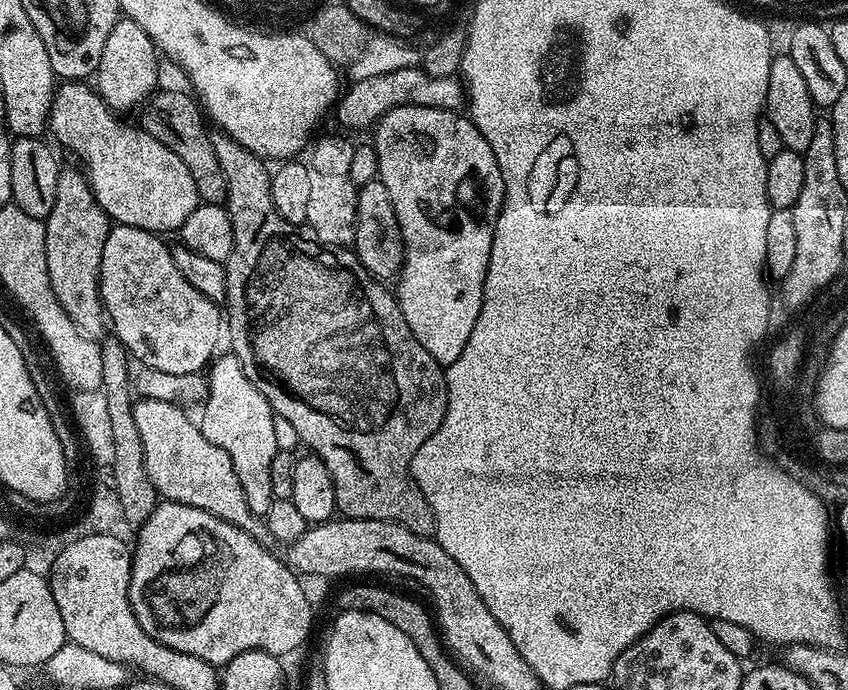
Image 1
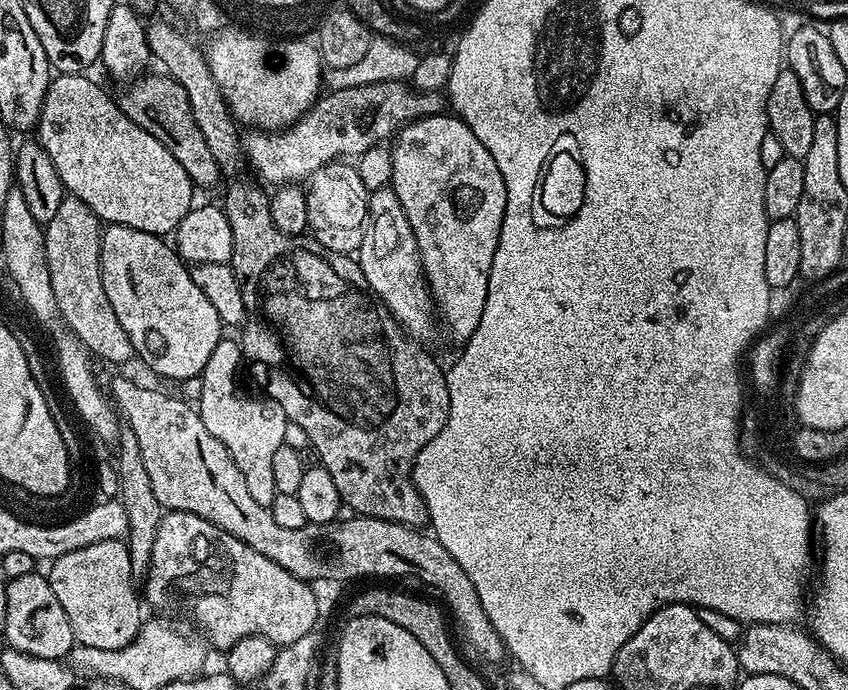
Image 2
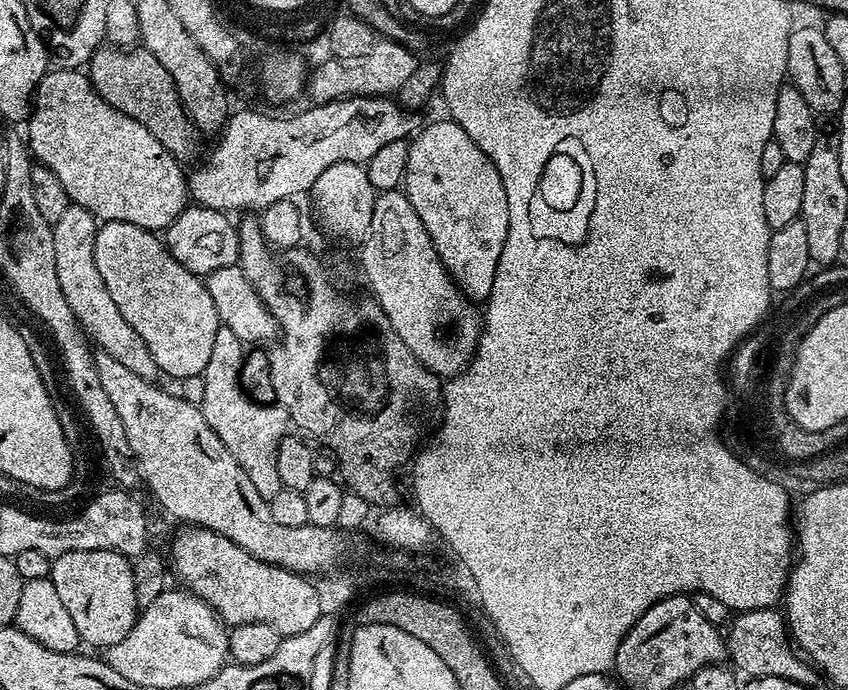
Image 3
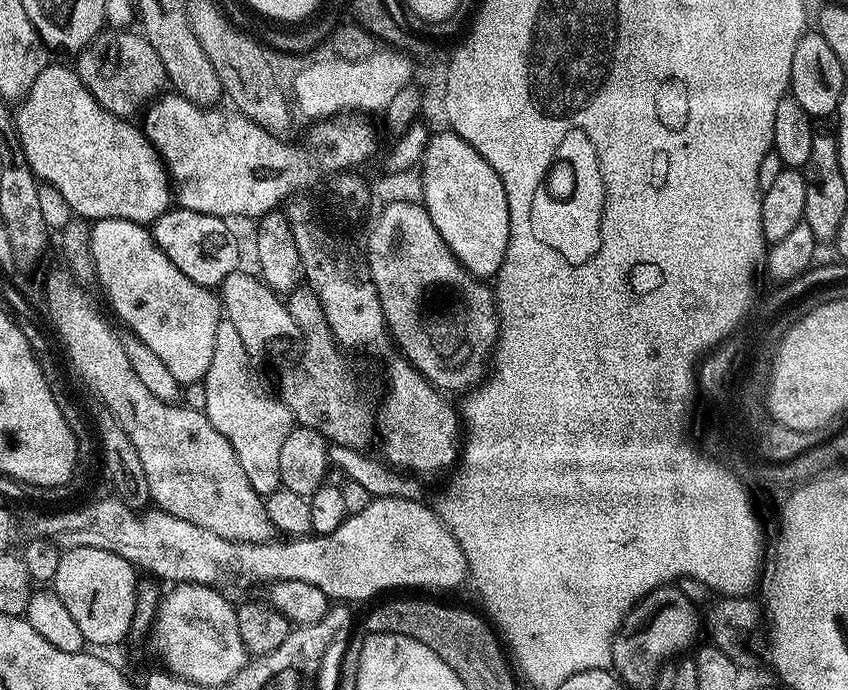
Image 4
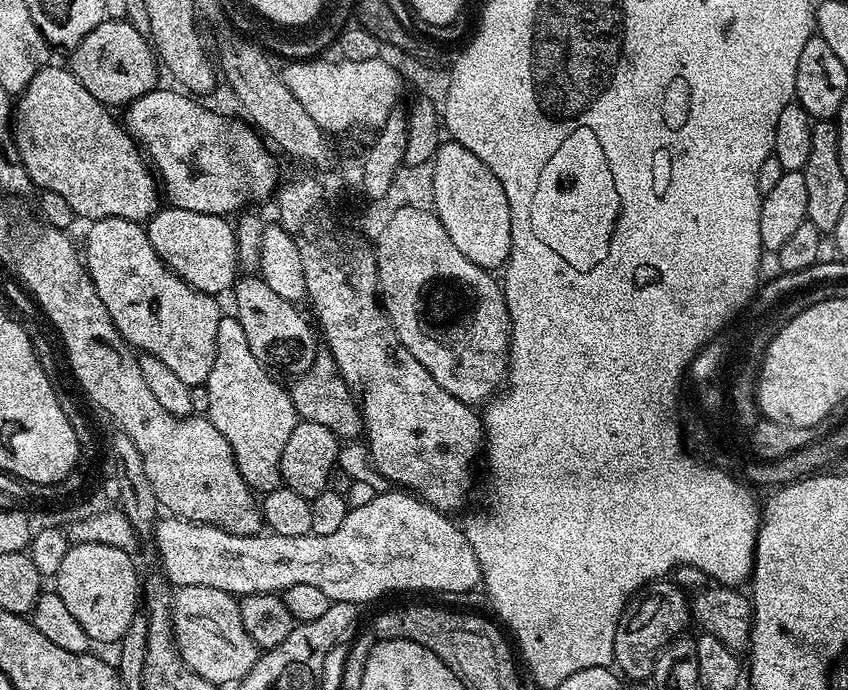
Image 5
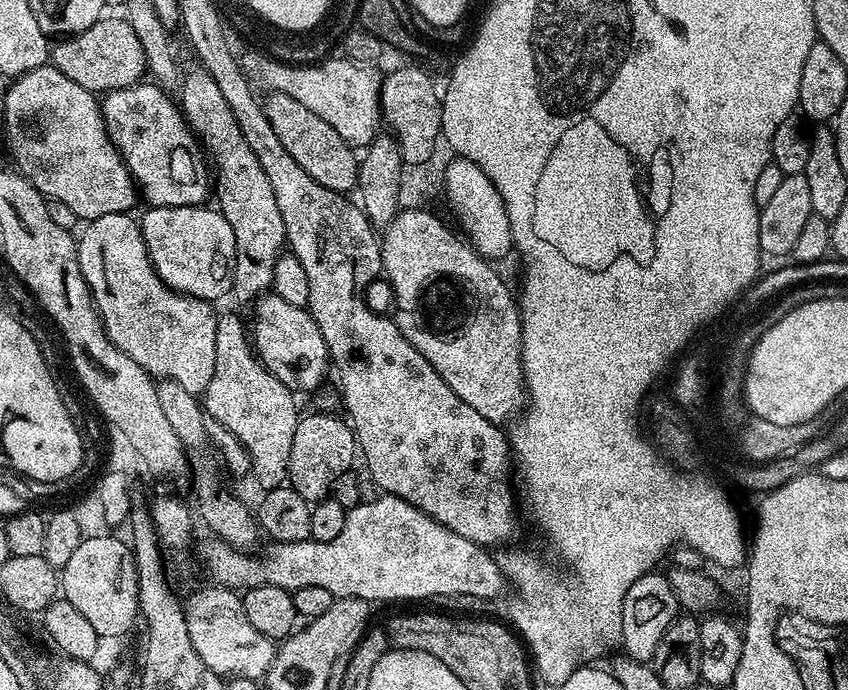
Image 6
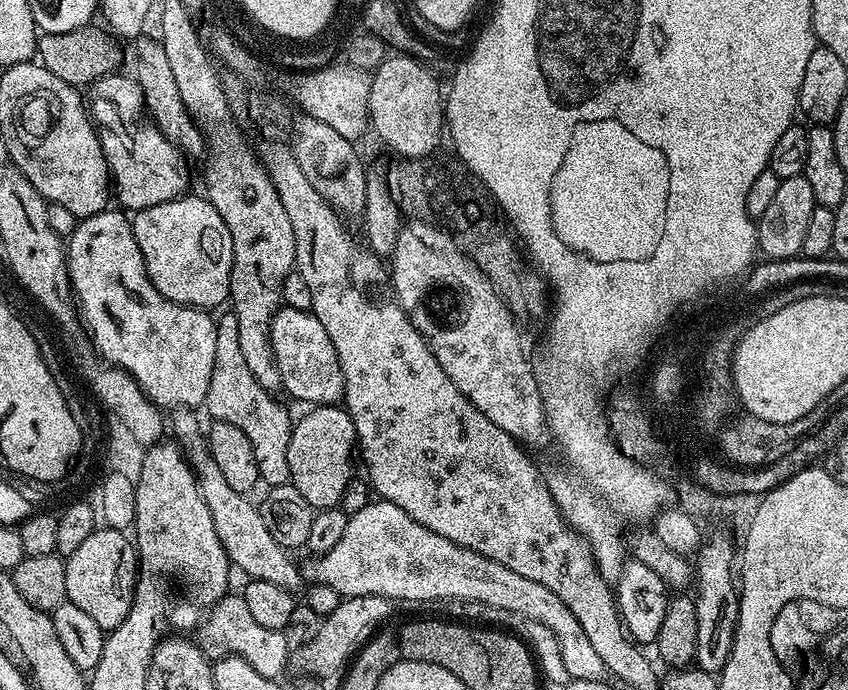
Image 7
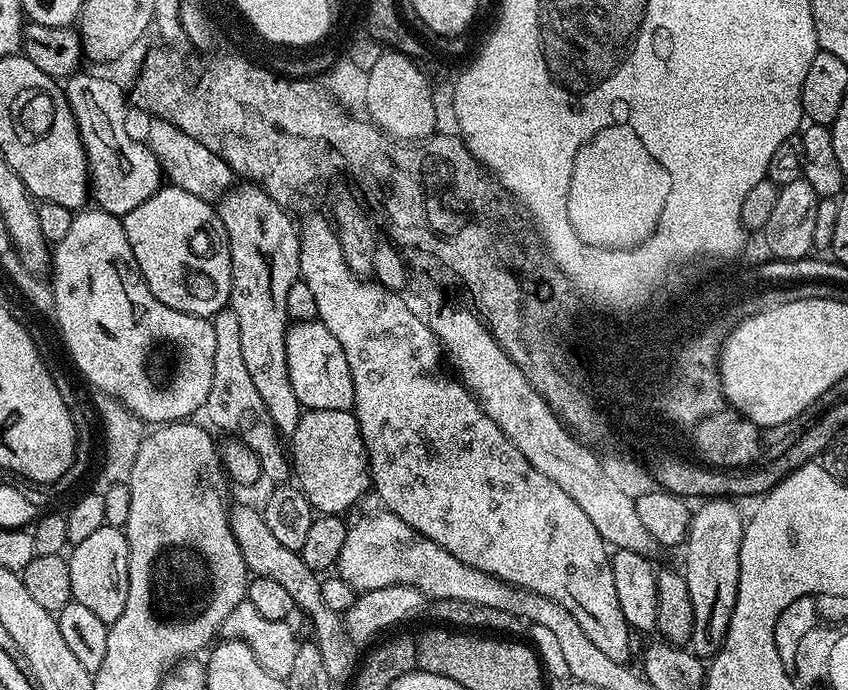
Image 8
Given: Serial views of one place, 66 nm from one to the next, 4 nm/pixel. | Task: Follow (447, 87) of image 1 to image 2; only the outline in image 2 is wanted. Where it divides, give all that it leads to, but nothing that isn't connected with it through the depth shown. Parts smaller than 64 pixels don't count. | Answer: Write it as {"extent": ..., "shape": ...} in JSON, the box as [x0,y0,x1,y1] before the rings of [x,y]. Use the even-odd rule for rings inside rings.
{"extent":[242,79,446,186],"shape":[[[407,79],[371,82],[369,85],[351,86],[349,89],[334,89],[321,95],[316,105],[305,116],[294,121],[289,128],[249,131],[249,136],[247,133],[242,140],[246,164],[249,169],[253,168],[256,171],[255,179],[264,186],[304,182],[325,164],[331,164],[332,161],[339,161],[341,158],[358,158],[381,142],[391,141],[401,128],[405,128],[413,120],[443,113],[445,108],[446,100],[440,92],[417,92]]]}

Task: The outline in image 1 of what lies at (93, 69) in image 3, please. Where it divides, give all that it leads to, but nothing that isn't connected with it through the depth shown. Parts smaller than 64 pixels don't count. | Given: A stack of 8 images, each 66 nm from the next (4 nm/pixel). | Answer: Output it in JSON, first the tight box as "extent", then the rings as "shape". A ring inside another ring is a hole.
{"extent":[138,90,226,204],"shape":[[[160,90],[149,96],[139,113],[139,115],[141,114],[140,120],[138,119],[139,127],[149,132],[154,138],[158,138],[158,142],[162,142],[162,146],[174,150],[174,154],[178,154],[178,158],[182,158],[186,170],[190,170],[190,178],[194,178],[194,186],[203,203],[224,204],[226,201],[226,174],[222,174],[222,165],[218,163],[218,158],[214,154],[212,132],[195,95],[185,92]]]}

